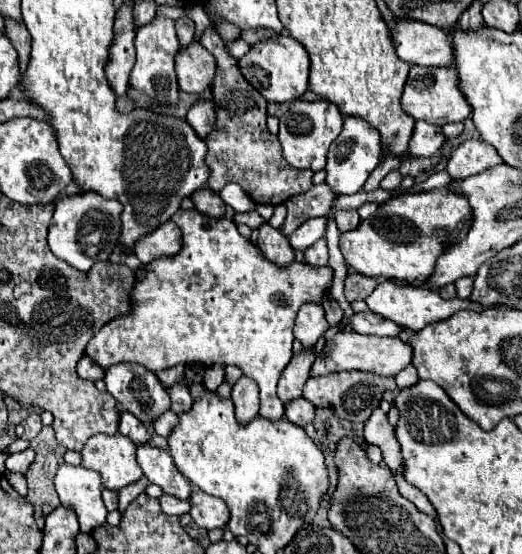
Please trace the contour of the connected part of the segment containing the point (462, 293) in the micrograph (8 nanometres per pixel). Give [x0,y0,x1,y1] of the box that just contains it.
[454,277,474,297]

